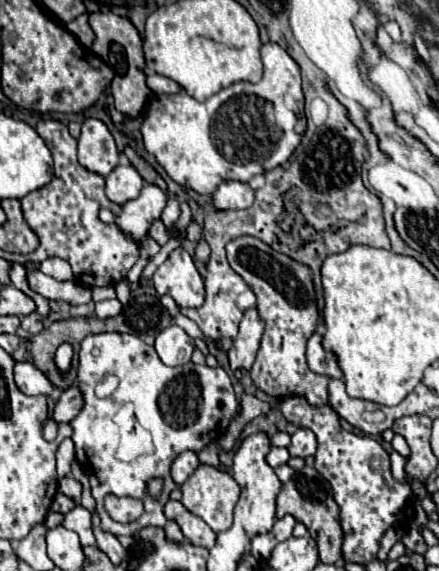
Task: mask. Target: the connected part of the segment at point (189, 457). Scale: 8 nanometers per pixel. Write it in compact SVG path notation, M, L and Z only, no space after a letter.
M184 451L182 455L176 455L176 459L170 467L170 475L172 475L174 483L182 485L198 465L200 465L200 461L198 461L198 455L194 451Z

